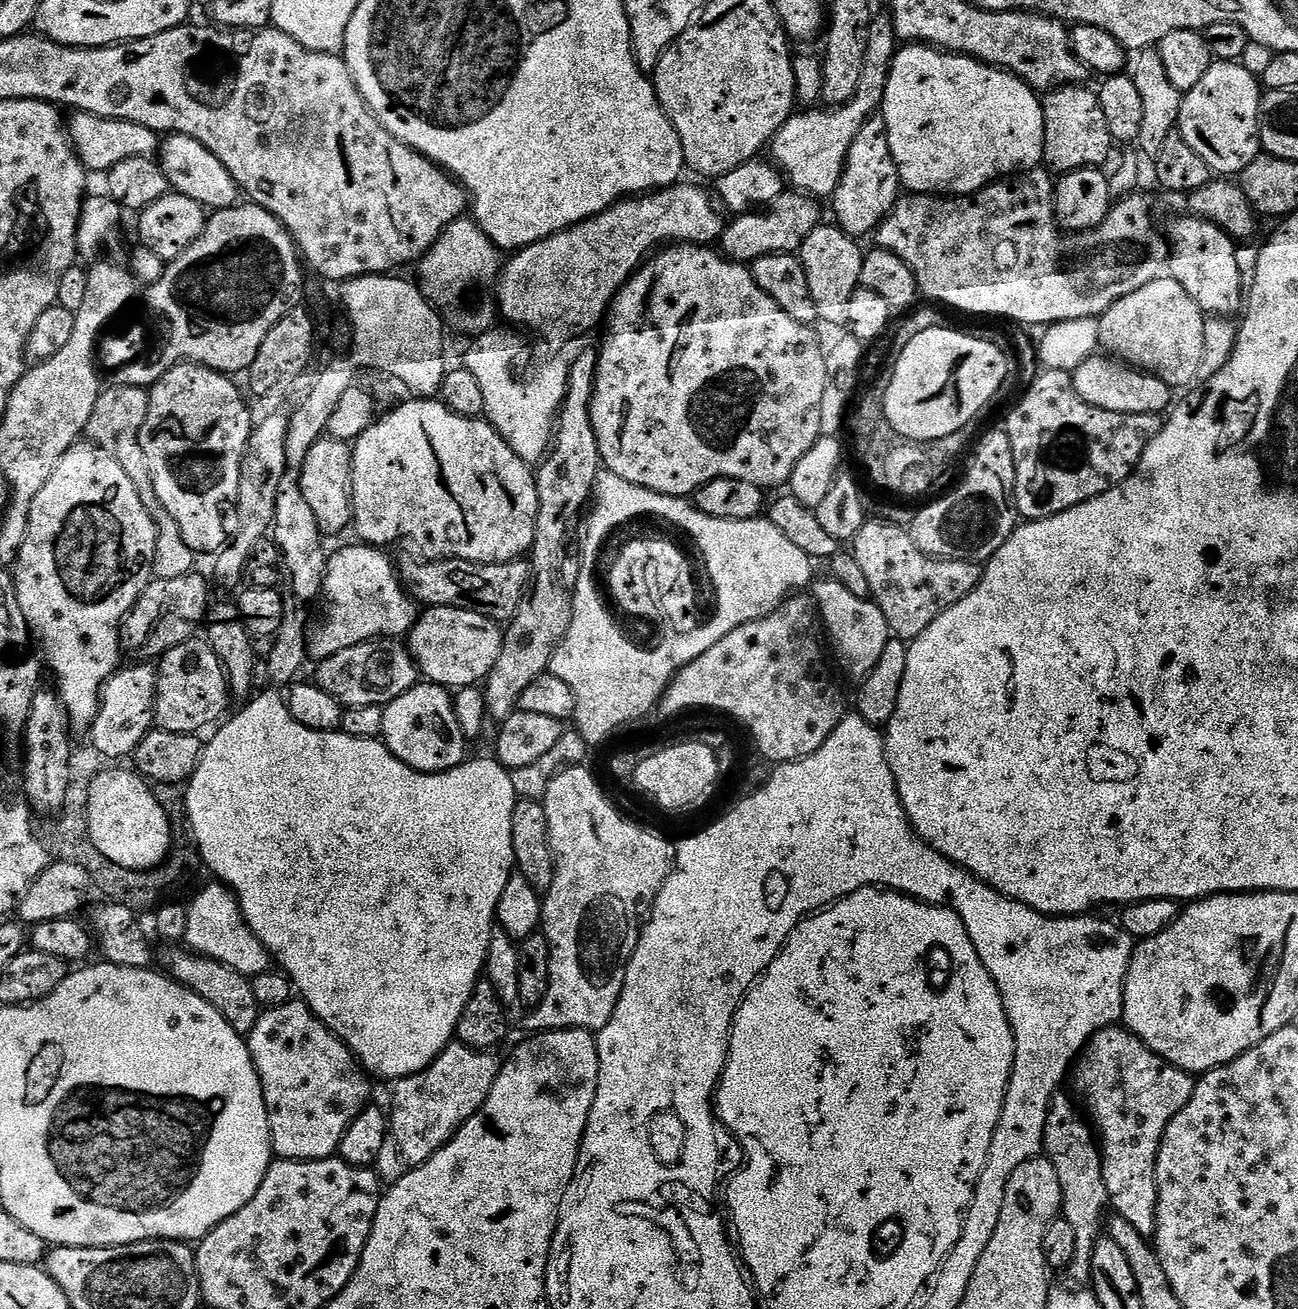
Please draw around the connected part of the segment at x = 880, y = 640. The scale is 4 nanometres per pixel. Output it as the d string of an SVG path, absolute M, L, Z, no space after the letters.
M819 580L810 588L811 599L818 609L819 623L822 628L824 624L829 638L832 639L832 648L848 667L849 674L863 678L870 670L874 670L878 658L882 656L882 650L888 645L890 633L886 618L871 599L850 594L850 590L846 590L846 586L842 586L837 580Z

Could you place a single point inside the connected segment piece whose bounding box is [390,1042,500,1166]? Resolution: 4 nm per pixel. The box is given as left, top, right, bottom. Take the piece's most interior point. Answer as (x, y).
(428, 1108)

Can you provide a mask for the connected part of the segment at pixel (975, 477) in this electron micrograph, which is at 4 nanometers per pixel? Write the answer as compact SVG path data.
M1003 427L982 436L975 441L972 461L969 462L960 485L953 492L946 493L941 500L926 505L912 520L912 541L928 556L942 560L987 562L1018 527L1014 499L1014 446L1010 446L1010 438Z

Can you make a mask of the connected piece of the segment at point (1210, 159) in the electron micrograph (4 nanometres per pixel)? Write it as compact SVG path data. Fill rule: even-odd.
M1230 60L1213 62L1210 70L1206 70L1202 82L1194 86L1194 90L1183 93L1180 102L1180 123L1178 131L1180 137L1194 150L1194 154L1200 155L1213 173L1224 178L1239 177L1241 172L1254 162L1254 158L1261 155L1260 146L1260 101L1262 99L1261 81L1250 70L1244 68L1243 63Z

